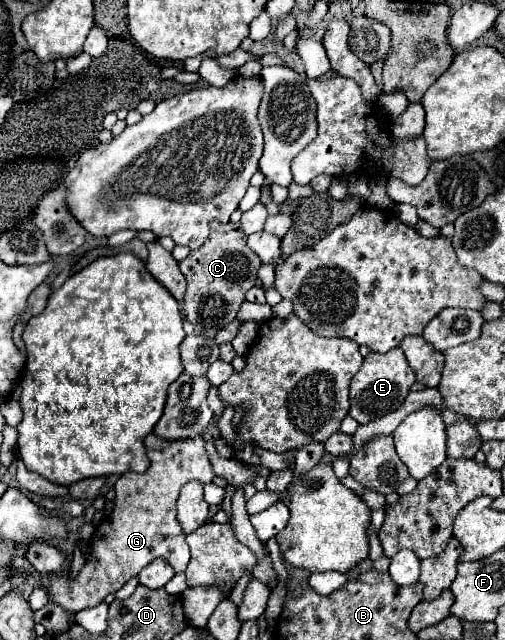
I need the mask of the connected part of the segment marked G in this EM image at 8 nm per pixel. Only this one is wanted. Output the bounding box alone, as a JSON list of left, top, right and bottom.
[41,433,215,613]

